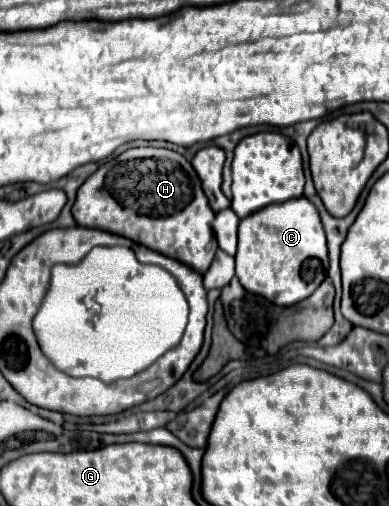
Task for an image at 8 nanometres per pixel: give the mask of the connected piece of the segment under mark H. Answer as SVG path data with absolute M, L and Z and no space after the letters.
M133 148L103 162L77 190L71 212L79 226L121 234L187 264L199 274L209 270L217 252L211 230L215 212L201 190L201 180L189 160L167 148Z

